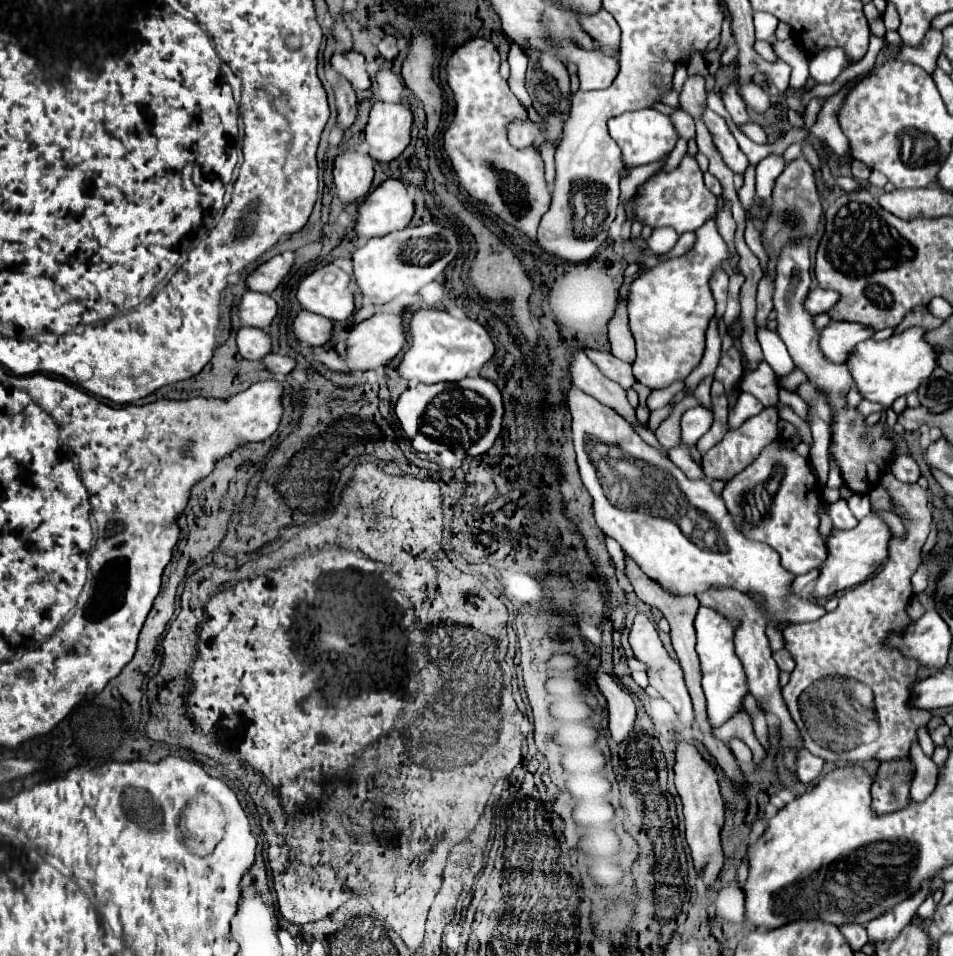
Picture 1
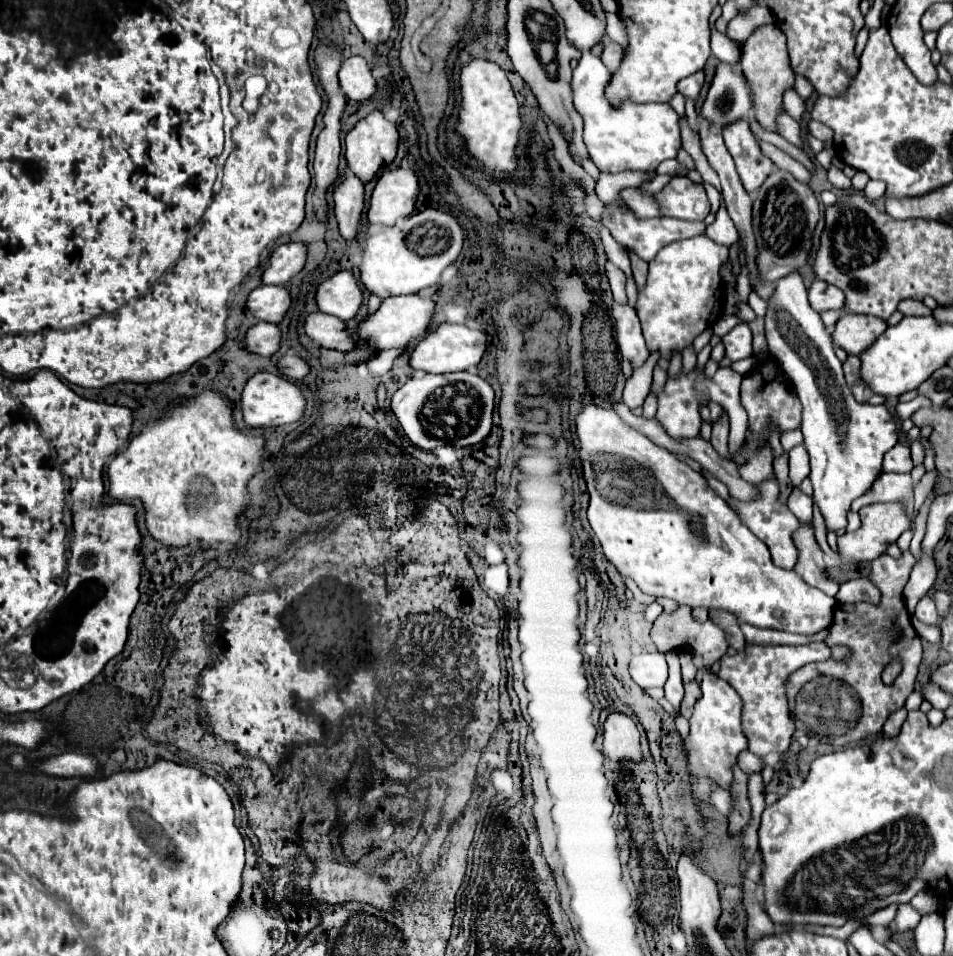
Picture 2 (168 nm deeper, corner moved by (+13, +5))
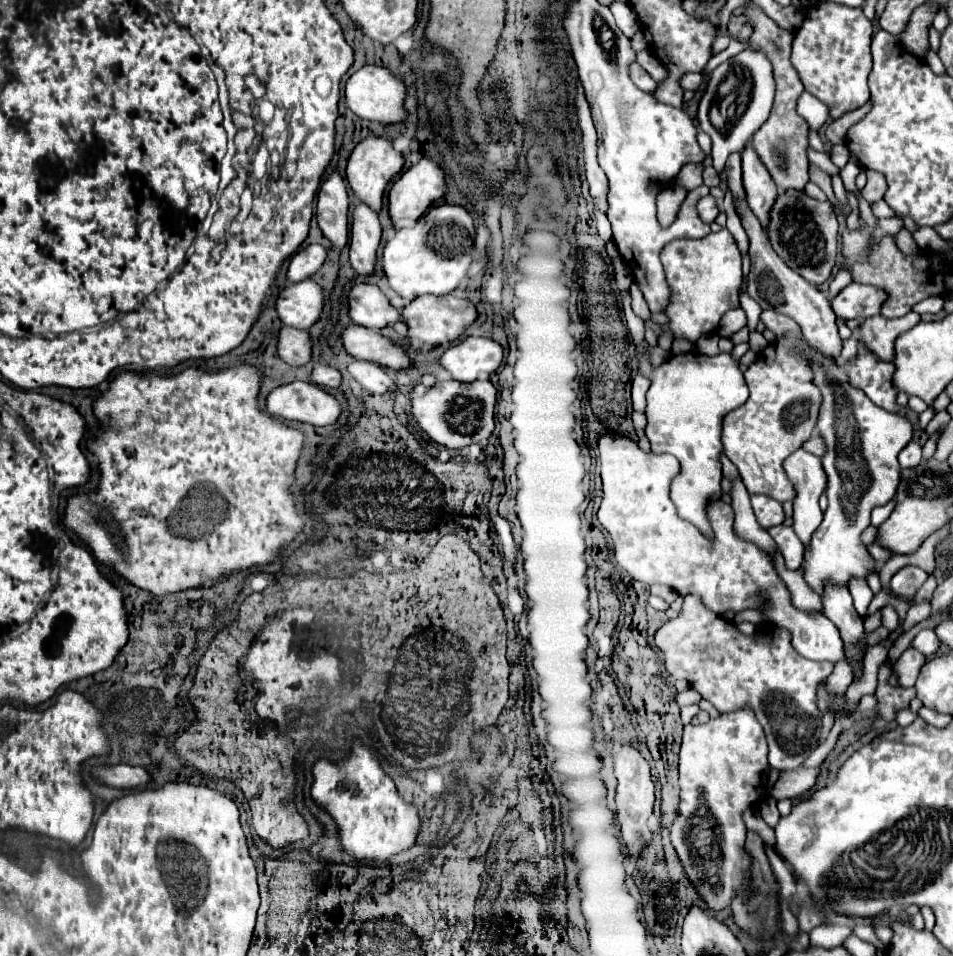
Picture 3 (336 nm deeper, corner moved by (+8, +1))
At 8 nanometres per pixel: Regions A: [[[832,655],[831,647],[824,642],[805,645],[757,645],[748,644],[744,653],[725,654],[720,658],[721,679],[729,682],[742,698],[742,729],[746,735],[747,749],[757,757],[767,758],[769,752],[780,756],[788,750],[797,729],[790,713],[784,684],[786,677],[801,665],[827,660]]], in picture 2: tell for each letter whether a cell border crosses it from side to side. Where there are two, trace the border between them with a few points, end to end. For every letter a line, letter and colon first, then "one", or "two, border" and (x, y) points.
A: one

